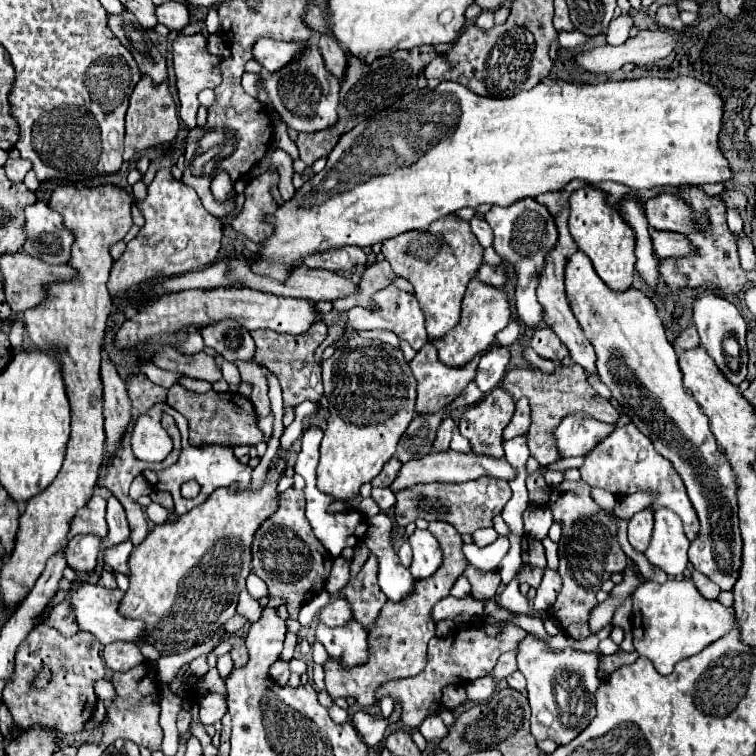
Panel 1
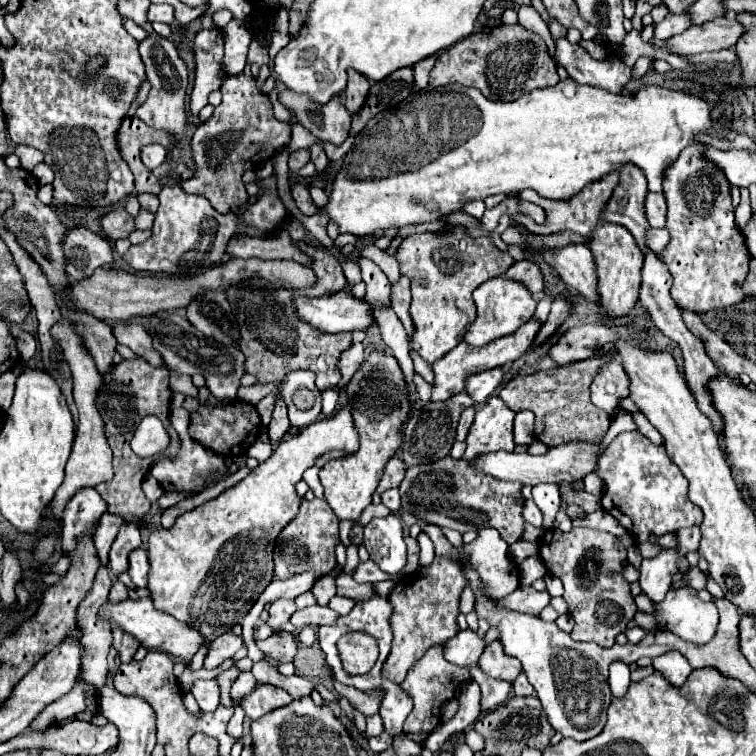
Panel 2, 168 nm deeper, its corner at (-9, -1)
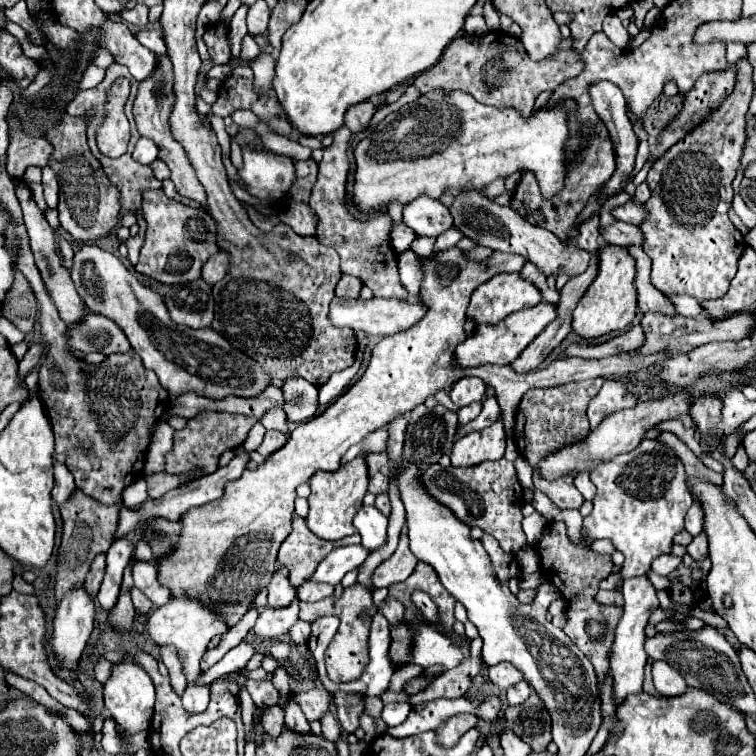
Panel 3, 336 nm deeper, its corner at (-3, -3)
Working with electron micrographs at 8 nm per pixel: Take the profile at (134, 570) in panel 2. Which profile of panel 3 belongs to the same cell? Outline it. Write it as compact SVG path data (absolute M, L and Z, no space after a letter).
M133 560L131 564L133 570L133 578L135 578L135 586L155 604L155 606L163 606L169 602L169 590L163 588L157 582L157 568L155 562L143 562L143 560Z

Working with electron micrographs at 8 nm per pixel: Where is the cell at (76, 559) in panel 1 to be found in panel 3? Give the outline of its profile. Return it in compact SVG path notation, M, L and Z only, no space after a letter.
M249 454L235 456L225 468L219 468L219 470L215 470L213 474L205 474L205 476L201 476L201 478L197 478L197 480L191 480L189 484L185 484L185 486L181 486L181 488L175 488L175 490L167 492L165 496L161 496L161 498L157 498L157 500L151 500L151 498L149 498L149 500L143 502L137 510L131 510L131 508L123 506L123 508L119 510L119 524L117 524L117 530L115 530L115 534L113 534L113 540L121 538L121 536L129 536L131 532L137 530L139 524L145 524L145 522L149 522L149 520L165 518L165 520L177 522L177 520L181 518L181 514L185 514L189 508L197 508L197 506L203 506L203 504L207 504L207 502L219 500L219 498L223 496L223 492L225 492L225 484L231 482L231 480L237 480L237 478L243 474L247 460L249 460Z

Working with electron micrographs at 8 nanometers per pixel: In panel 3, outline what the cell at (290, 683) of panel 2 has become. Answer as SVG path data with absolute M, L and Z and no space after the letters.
M293 692L283 696L283 702L285 702L285 726L289 726L297 732L309 732L309 722L305 718L305 714L301 712L301 706L295 702Z

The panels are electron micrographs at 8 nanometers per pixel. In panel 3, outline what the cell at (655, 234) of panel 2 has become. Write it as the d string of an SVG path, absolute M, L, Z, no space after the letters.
M615 222L611 224L605 232L603 232L605 242L609 244L619 244L619 246L643 246L643 232L639 230L639 226L631 226L627 222Z

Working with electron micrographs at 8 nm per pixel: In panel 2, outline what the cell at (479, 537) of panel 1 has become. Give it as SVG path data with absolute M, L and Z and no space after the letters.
M483 528L477 540L473 540L469 546L465 544L463 550L465 554L471 554L471 562L477 568L489 596L501 600L517 590L519 568L509 558L509 544L495 528Z

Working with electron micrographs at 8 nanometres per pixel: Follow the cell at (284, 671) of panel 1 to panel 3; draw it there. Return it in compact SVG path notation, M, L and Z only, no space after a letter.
M281 706L261 708L257 722L263 726L263 730L271 732L271 736L277 736L281 732L281 724L283 724L283 708Z

